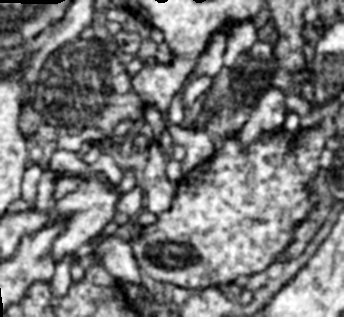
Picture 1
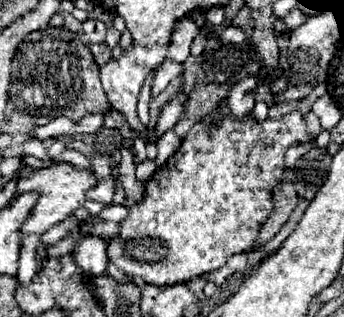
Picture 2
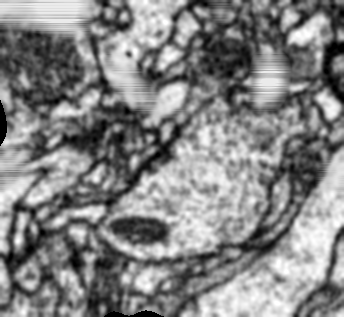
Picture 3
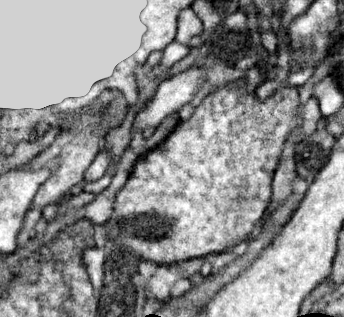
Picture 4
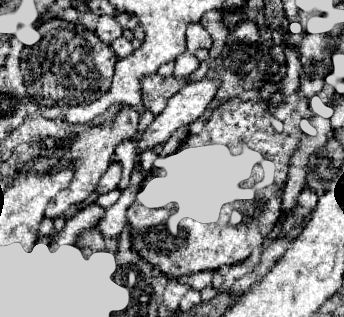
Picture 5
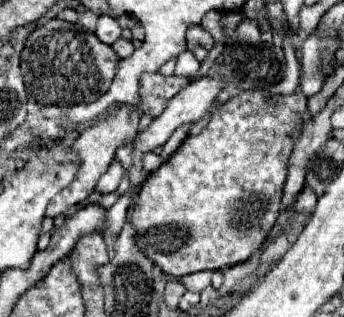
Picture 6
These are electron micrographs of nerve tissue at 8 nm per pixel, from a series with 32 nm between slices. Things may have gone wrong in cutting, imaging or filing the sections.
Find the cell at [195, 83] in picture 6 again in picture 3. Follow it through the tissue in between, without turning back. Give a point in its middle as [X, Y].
[174, 97]

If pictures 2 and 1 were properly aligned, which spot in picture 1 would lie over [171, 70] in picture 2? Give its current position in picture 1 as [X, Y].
[205, 80]

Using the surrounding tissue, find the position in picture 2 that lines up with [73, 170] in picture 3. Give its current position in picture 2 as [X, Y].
[79, 185]

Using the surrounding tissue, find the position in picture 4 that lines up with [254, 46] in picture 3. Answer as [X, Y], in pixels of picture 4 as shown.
[255, 36]

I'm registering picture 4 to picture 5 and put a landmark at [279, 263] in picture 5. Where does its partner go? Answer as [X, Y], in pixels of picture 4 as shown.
[268, 251]

